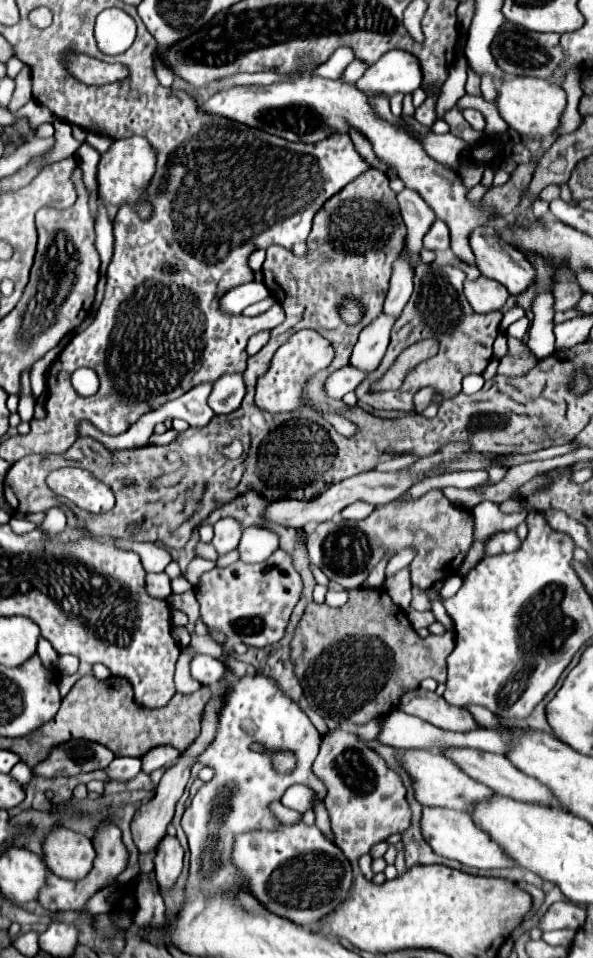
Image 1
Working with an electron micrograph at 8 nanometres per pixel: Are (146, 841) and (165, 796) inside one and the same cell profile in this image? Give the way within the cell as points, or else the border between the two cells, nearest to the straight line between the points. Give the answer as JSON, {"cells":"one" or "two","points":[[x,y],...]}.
{"cells":"one","points":[[151,818]]}

